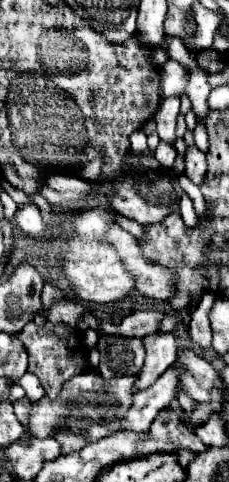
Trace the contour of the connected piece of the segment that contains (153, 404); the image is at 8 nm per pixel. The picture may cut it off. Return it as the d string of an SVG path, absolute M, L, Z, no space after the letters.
M172 364L148 390L136 392L130 410L120 420L120 430L128 432L148 432L150 424L158 416L158 410L162 410L178 392L178 376L180 376L180 364Z

